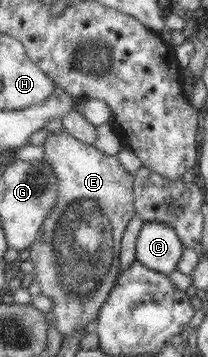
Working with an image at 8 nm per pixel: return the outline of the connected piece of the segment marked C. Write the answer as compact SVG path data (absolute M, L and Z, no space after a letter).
M145 222L136 243L136 261L147 269L171 276L181 260L183 243L177 232L161 222Z

